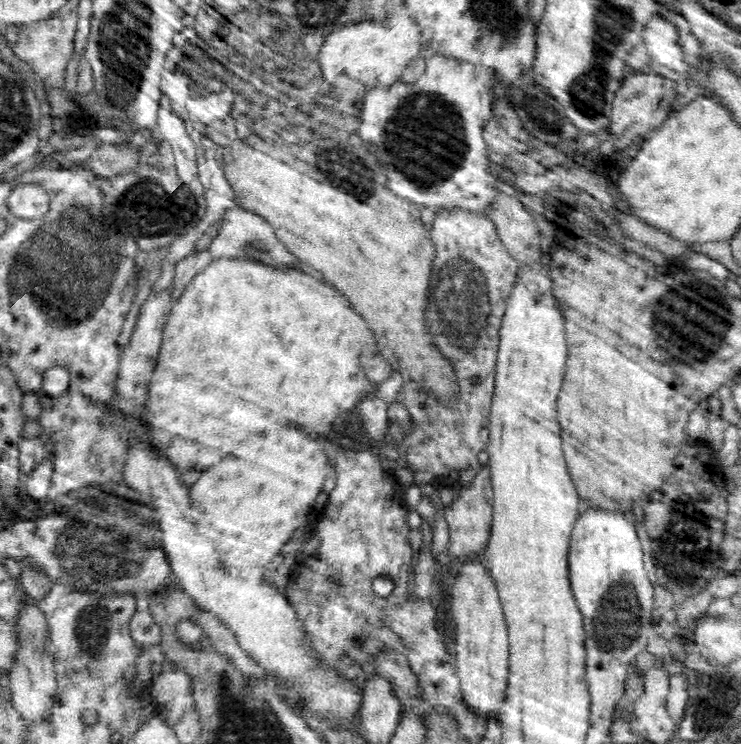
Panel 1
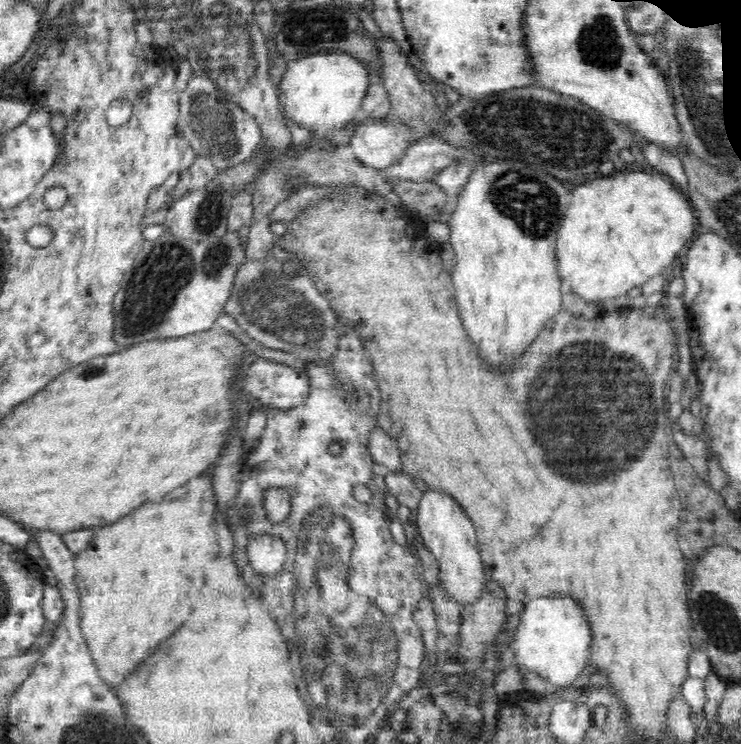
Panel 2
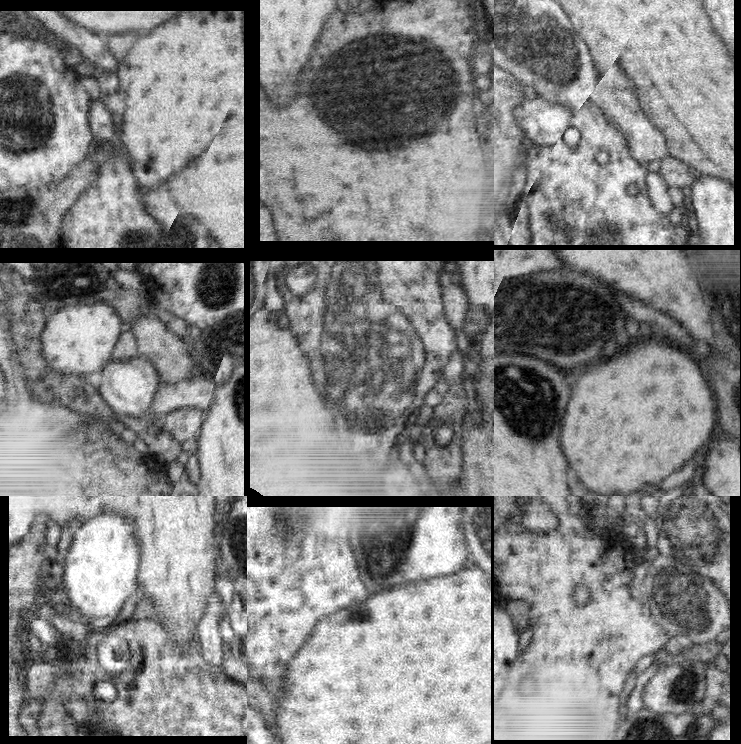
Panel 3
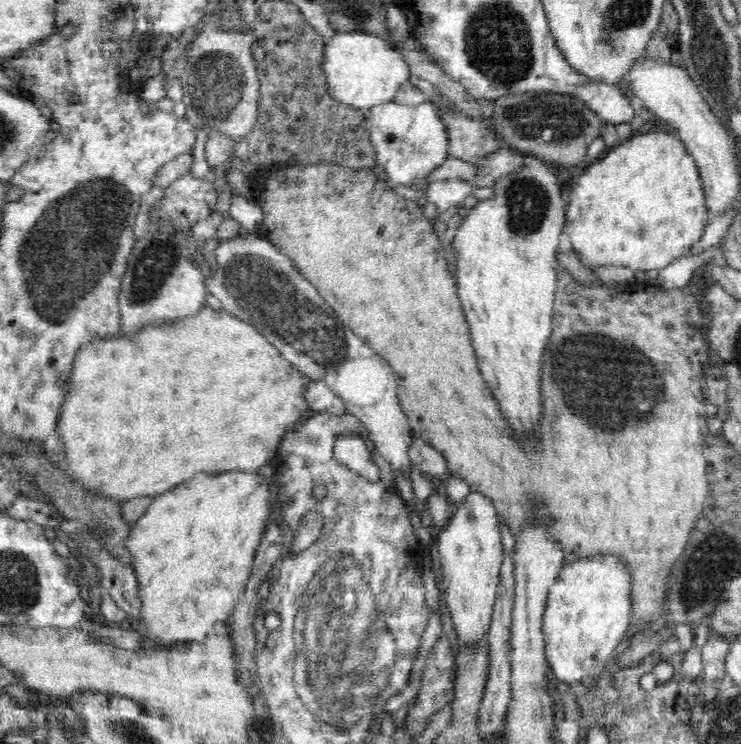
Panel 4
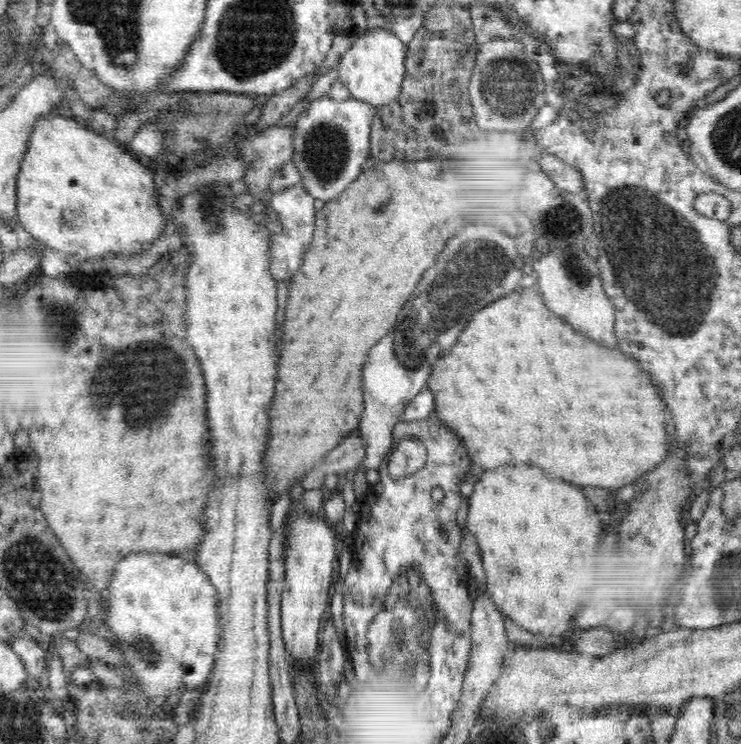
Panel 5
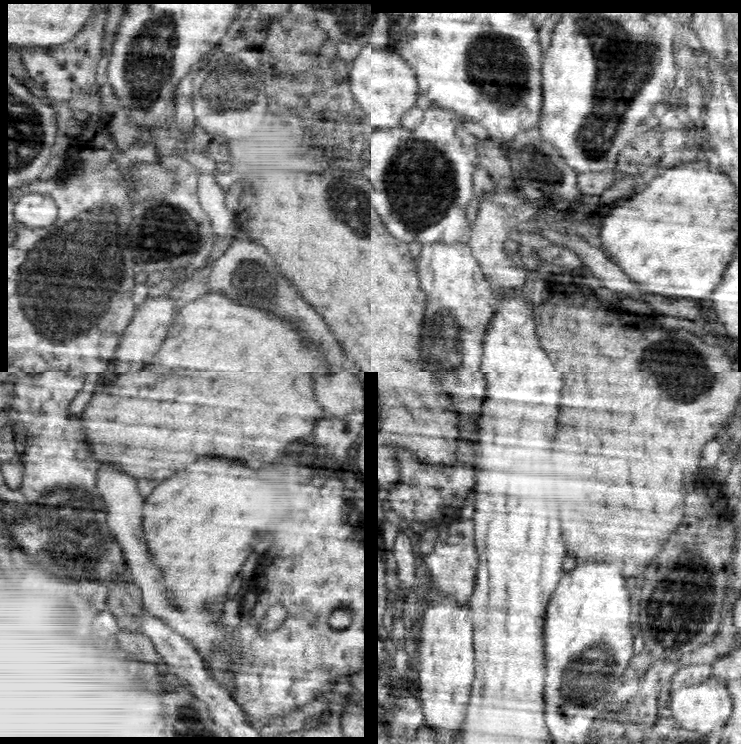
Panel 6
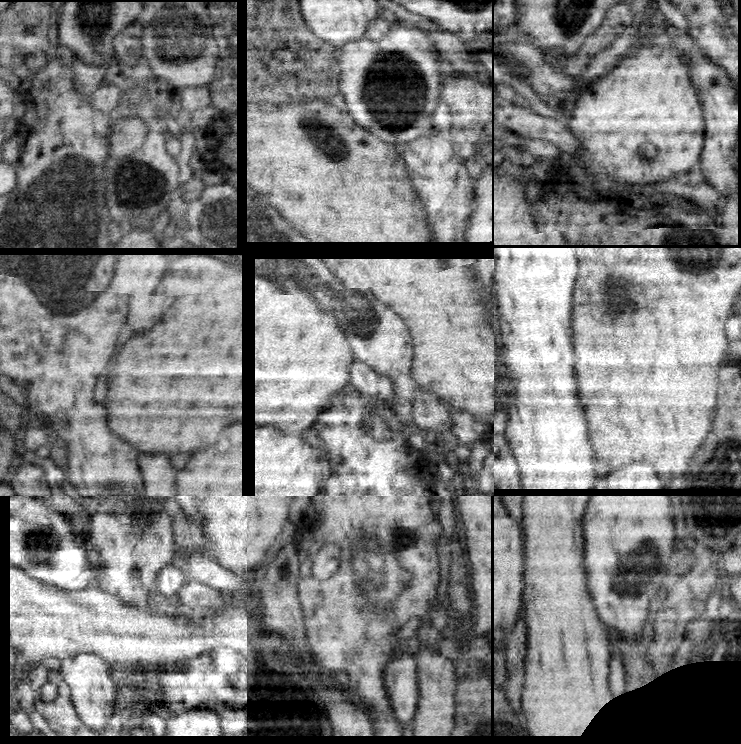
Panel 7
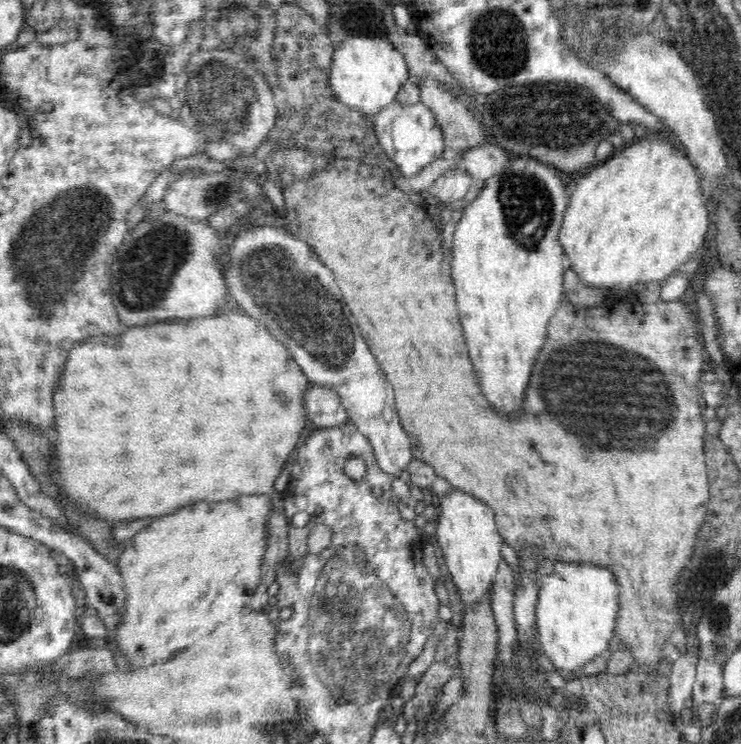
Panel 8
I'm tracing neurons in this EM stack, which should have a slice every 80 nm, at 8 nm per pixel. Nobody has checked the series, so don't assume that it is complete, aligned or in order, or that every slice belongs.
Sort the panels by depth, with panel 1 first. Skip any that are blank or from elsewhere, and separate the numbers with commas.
1, 6, 7, 5, 4, 8, 3, 2

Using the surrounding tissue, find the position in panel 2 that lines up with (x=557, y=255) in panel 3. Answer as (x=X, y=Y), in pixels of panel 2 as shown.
(x=553, y=76)

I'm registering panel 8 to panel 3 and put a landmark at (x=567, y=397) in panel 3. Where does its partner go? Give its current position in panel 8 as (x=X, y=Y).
(x=565, y=202)

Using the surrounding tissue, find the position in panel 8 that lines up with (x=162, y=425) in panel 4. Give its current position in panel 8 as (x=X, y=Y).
(x=175, y=438)

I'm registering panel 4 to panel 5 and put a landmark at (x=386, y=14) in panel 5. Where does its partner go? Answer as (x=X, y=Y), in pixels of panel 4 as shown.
(x=353, y=11)

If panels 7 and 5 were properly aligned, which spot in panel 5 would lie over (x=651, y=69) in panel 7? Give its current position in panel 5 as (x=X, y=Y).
(x=54, y=131)

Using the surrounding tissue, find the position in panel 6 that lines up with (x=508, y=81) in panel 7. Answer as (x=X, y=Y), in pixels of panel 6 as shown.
(x=535, y=188)

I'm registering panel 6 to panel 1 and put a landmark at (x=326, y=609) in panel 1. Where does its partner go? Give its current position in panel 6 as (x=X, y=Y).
(x=282, y=642)

